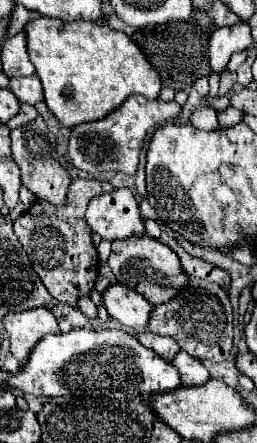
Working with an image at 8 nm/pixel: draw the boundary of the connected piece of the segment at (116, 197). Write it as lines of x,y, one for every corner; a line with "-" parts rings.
118,188
90,200
86,224
104,240
118,240
144,234
138,202
128,188

